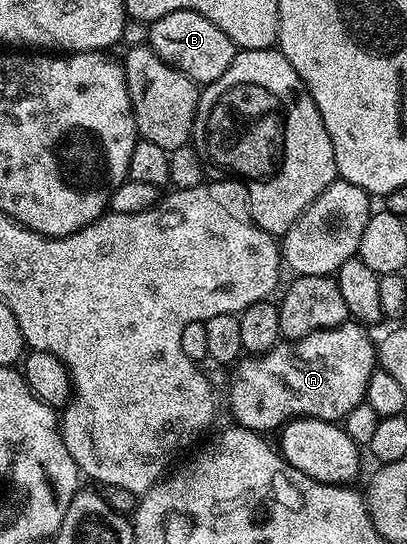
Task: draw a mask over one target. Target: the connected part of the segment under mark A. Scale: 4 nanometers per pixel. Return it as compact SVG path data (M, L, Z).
M345 322L334 326L333 328L323 328L317 332L306 334L300 340L285 339L283 342L275 344L269 352L262 352L259 354L249 355L247 358L241 359L239 363L231 369L232 381L228 384L228 404L232 407L232 416L237 425L242 428L249 428L251 432L258 432L261 434L275 433L277 430L284 427L290 420L298 420L301 416L306 418L314 418L315 420L331 420L333 422L343 421L344 416L359 404L365 403L368 392L368 387L372 384L372 371L375 373L378 368L378 361L376 358L376 344L374 340L368 337L369 329L359 322Z

